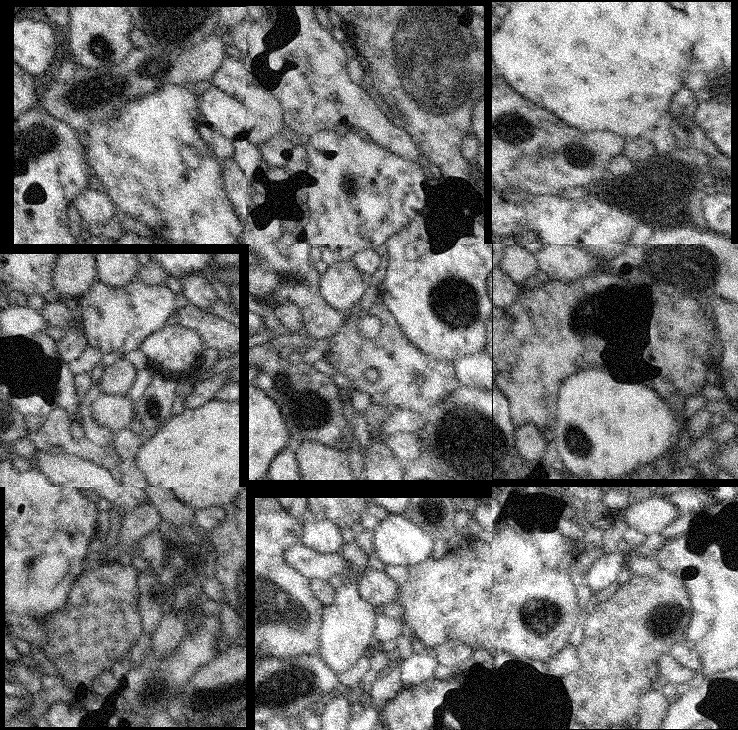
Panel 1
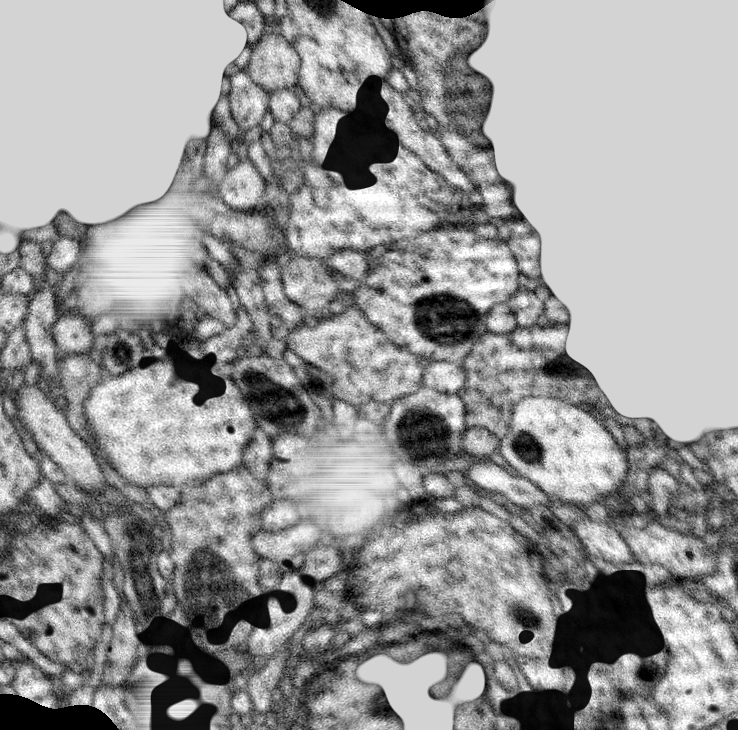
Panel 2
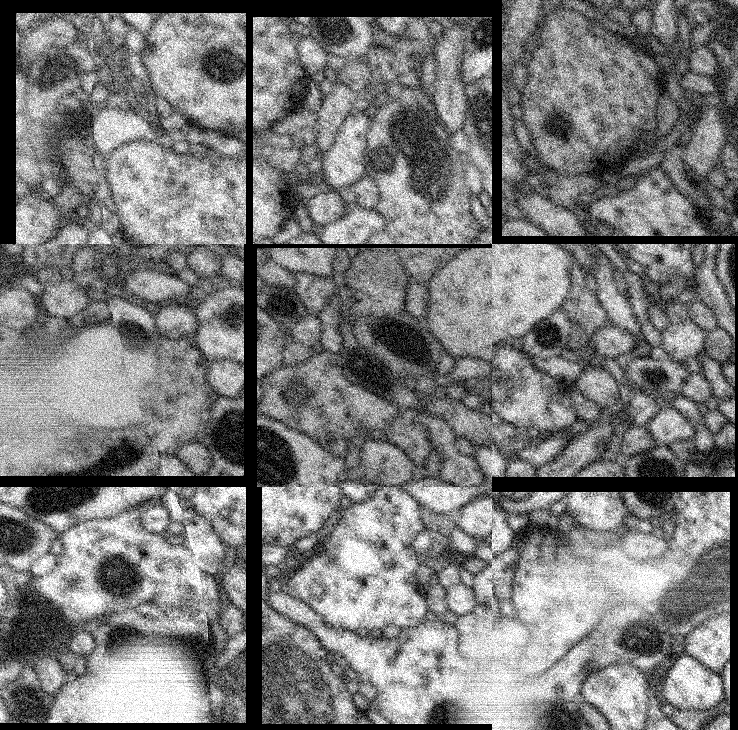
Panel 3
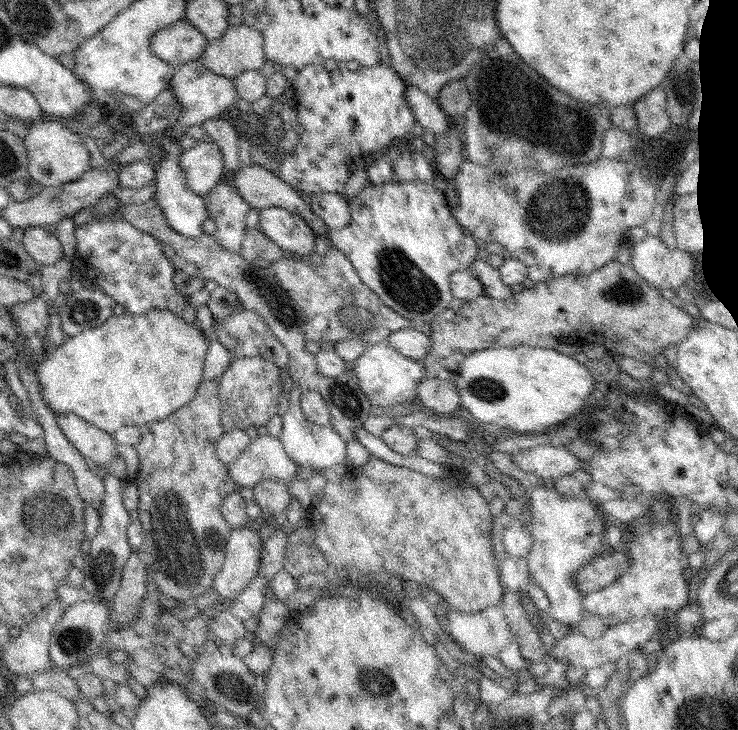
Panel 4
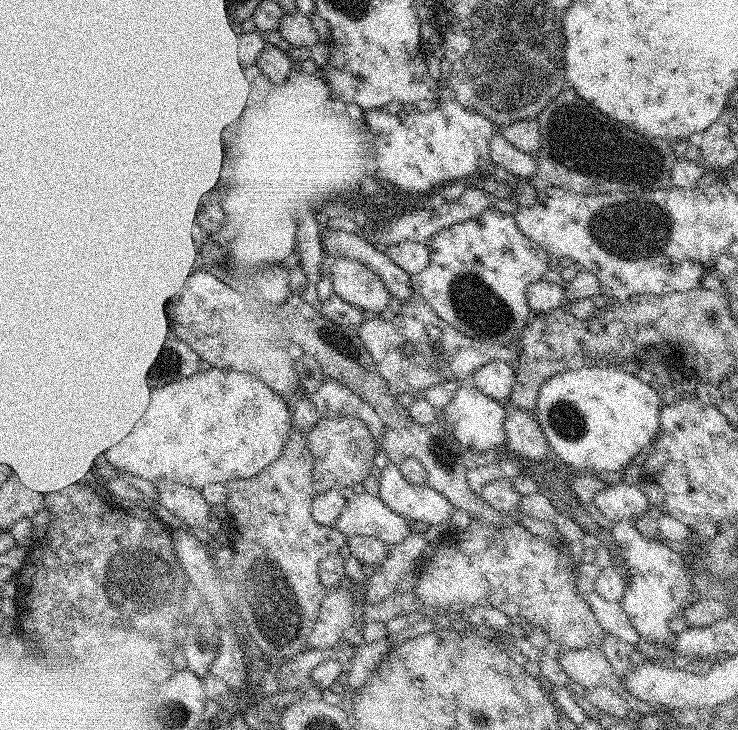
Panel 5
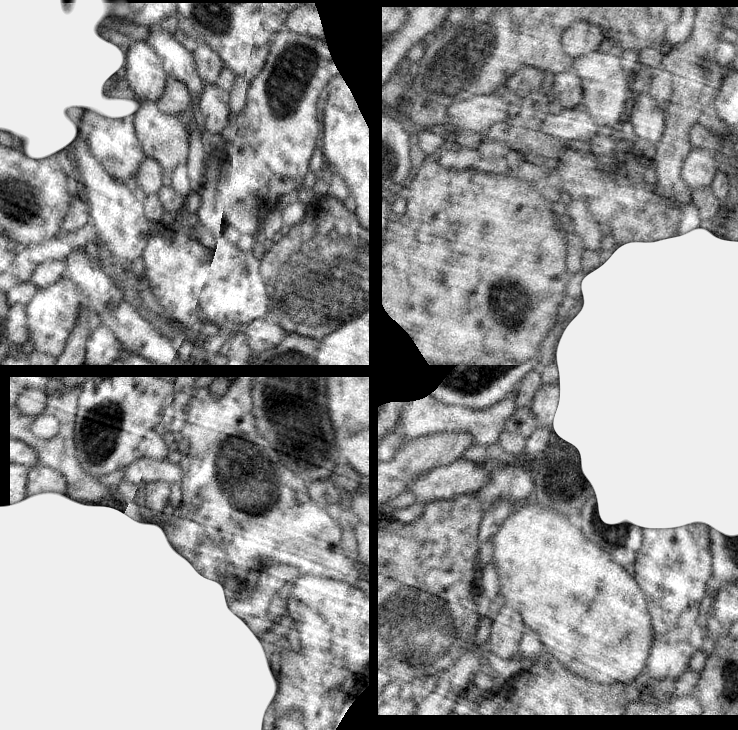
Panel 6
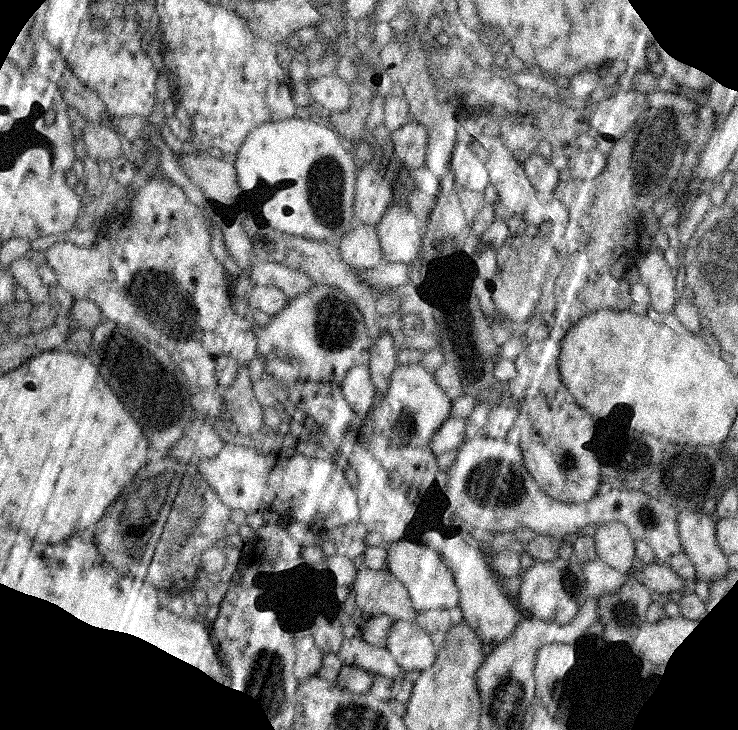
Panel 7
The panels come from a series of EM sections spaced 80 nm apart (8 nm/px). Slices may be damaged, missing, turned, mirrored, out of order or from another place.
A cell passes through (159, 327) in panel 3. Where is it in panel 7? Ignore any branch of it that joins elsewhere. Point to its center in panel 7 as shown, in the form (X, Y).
(373, 197)

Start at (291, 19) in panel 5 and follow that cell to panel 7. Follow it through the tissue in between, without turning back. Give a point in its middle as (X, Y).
(327, 636)

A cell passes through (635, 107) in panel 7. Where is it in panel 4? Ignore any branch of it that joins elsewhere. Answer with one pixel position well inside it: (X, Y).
(245, 548)

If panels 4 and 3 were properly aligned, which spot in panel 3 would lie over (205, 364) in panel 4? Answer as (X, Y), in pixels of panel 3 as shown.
(430, 308)

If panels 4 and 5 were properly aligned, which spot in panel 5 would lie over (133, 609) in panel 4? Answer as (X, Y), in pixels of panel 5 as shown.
(235, 671)

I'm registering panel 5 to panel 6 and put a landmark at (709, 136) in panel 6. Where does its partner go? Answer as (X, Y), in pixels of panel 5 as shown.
(484, 467)

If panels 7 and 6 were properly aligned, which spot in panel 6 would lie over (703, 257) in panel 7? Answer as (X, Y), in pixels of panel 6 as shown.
(454, 645)

